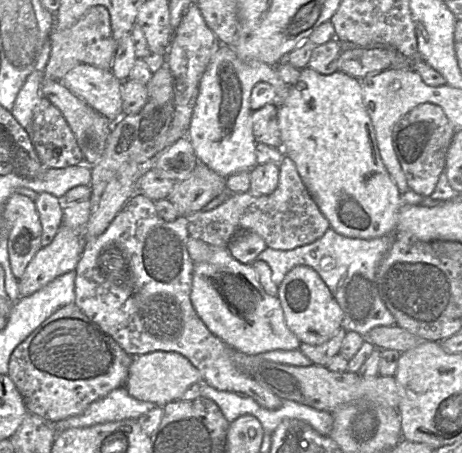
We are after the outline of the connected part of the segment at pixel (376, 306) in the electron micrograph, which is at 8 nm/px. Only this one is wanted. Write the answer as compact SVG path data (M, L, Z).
M330 227L321 238L307 245L291 250L267 247L258 255L257 260L268 263L272 271L272 281L278 287L294 267L306 265L313 268L341 307L342 327L346 331L354 331L366 337L374 327L395 324L395 318L383 302L376 281L377 267L393 242L393 233L374 239L359 239L343 236Z

